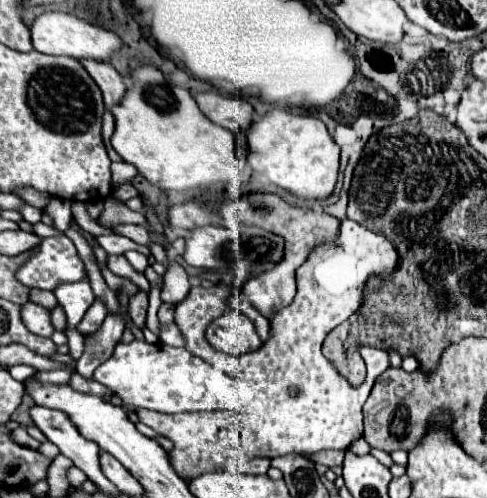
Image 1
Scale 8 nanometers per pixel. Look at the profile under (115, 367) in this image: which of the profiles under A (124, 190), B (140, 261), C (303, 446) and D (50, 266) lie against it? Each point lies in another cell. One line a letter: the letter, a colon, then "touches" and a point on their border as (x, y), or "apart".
A: apart
B: apart
C: touches (214, 408)
D: apart

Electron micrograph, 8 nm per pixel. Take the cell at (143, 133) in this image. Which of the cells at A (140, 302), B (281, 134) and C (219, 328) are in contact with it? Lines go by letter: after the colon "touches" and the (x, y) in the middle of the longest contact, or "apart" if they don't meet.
A: apart
B: touches (246, 149)
C: apart

